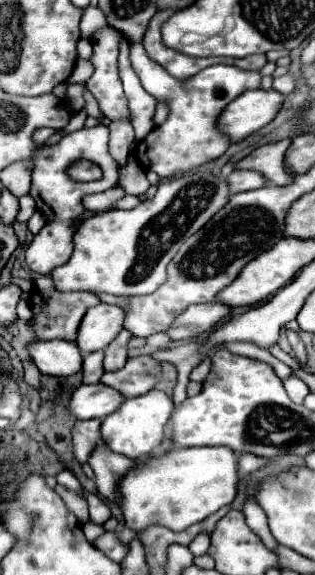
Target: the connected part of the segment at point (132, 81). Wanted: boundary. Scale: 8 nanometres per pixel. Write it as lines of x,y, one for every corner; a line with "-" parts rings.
121,37
121,43
119,43
118,67
123,87
125,87
125,95
129,99
131,125
135,129
137,139
143,139
155,127
153,113
155,113
157,101
151,95
147,95
147,91
141,87
139,77
135,75
129,61
129,41
125,37

